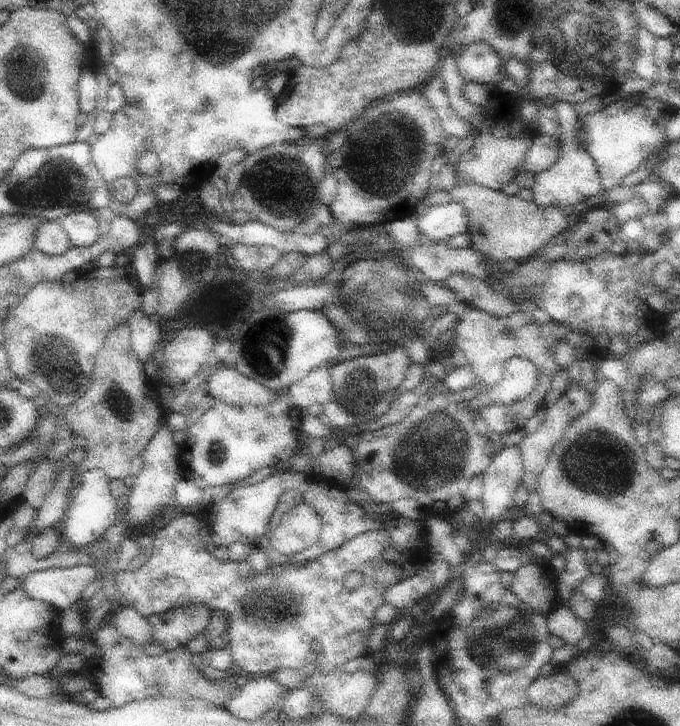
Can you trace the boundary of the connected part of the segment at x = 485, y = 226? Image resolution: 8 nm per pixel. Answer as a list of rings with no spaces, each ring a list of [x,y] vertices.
[[[481,184],[455,186],[449,196],[451,202],[461,204],[467,210],[467,234],[475,252],[491,258],[497,264],[509,258],[517,264],[527,262],[537,250],[543,250],[549,240],[565,234],[571,228],[571,218],[567,218],[557,206],[543,208],[537,206],[537,202],[525,202],[519,196],[505,196],[503,192],[485,188]]]

